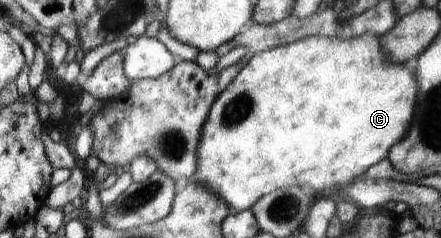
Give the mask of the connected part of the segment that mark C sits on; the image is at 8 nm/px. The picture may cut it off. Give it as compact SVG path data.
M367 33L363 37L358 37L357 39L340 39L338 37L326 38L323 36L307 36L306 38L301 38L296 42L282 45L279 47L274 47L265 51L257 52L248 60L248 63L238 71L238 74L234 77L234 80L229 84L228 90L226 92L222 91L222 100L218 100L218 104L214 105L214 112L210 112L210 120L205 120L206 132L201 132L202 144L198 143L197 148L197 172L195 179L202 185L207 187L210 192L213 192L216 197L219 197L227 205L229 205L230 212L239 213L242 211L248 211L250 208L254 207L264 196L268 195L269 192L276 191L284 187L302 187L308 186L314 191L318 191L322 196L326 196L328 192L336 192L338 188L346 187L349 185L354 178L360 178L365 172L377 162L382 159L386 159L389 155L389 150L393 147L394 143L397 143L404 136L408 135L408 130L414 121L414 116L416 114L416 100L417 98L417 78L412 72L412 67L408 63L401 65L400 63L390 63L385 56L385 53L381 51L381 38L375 37L373 33Z

